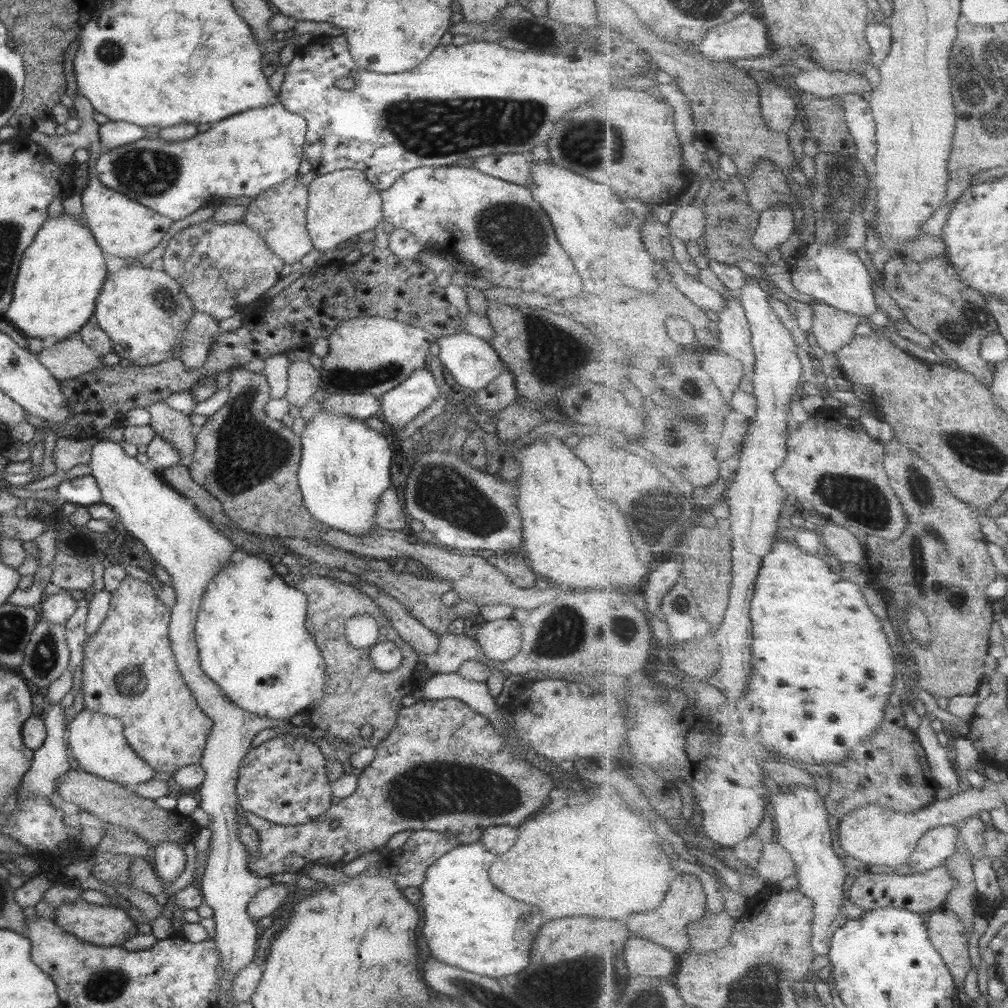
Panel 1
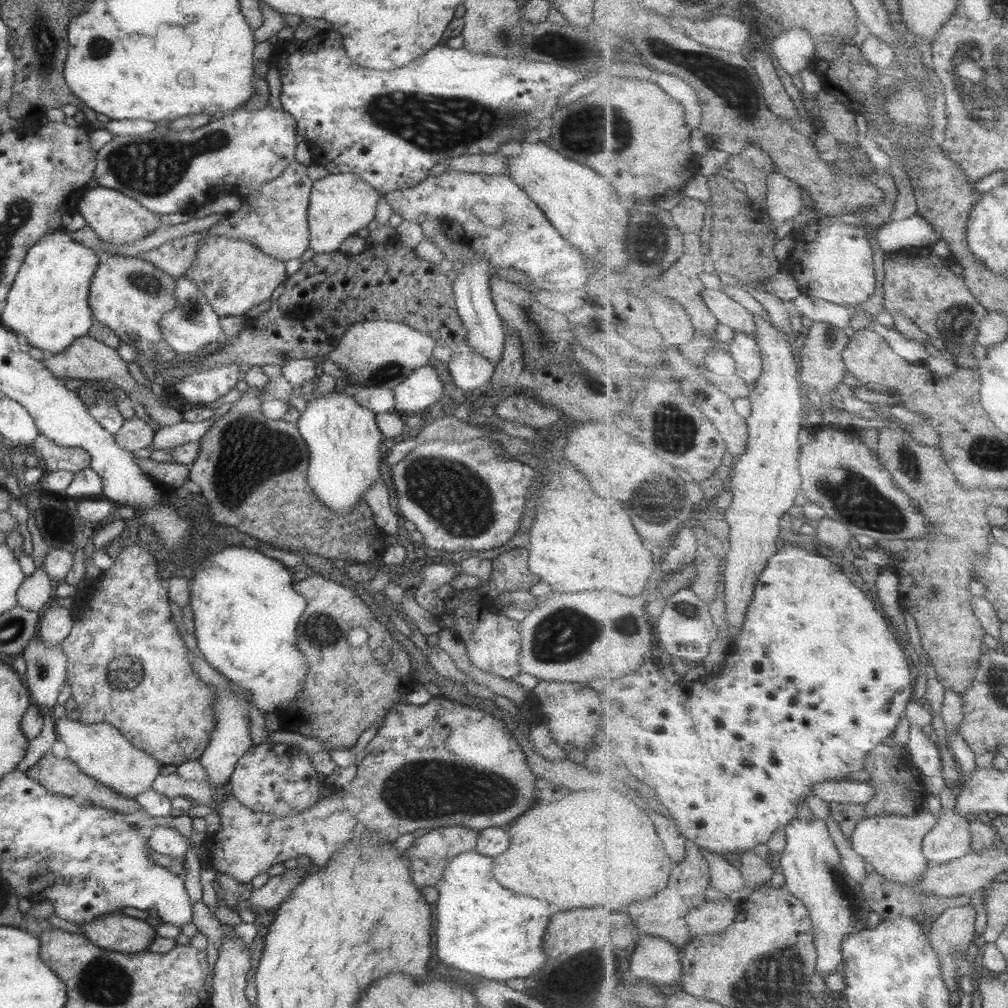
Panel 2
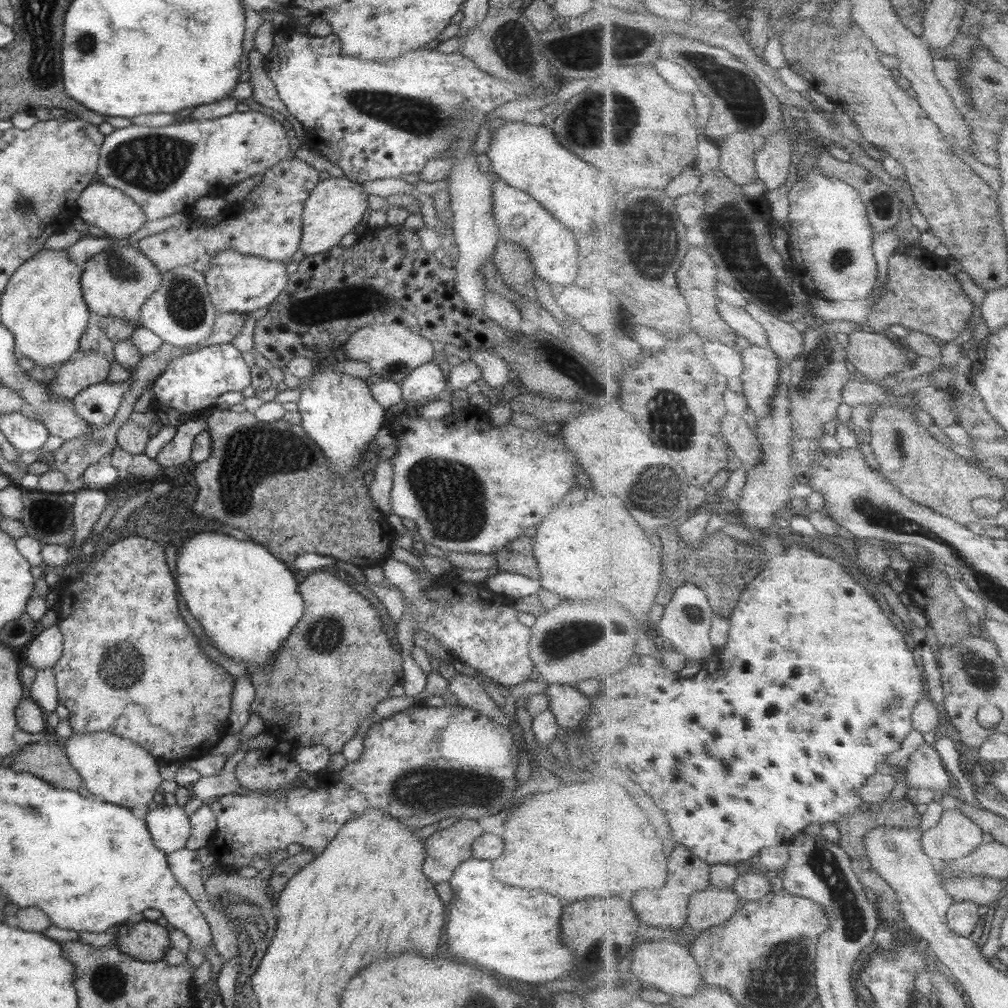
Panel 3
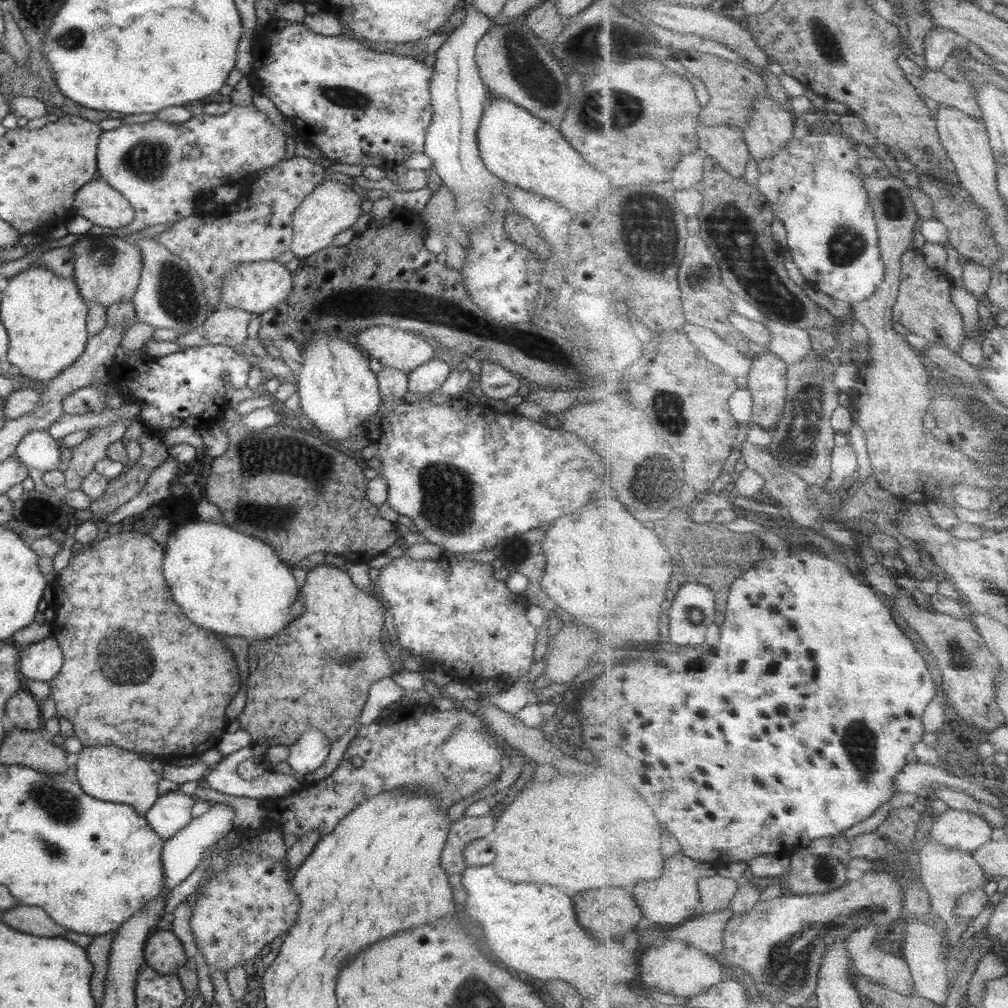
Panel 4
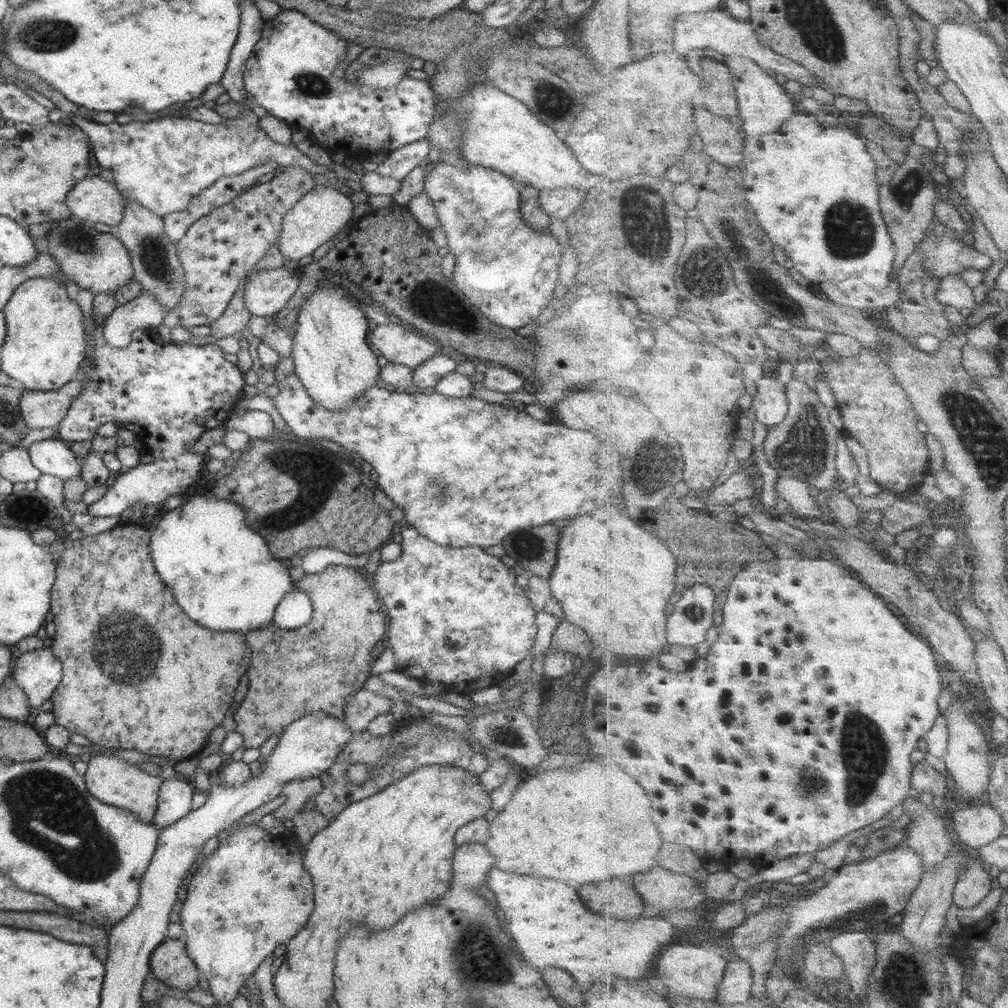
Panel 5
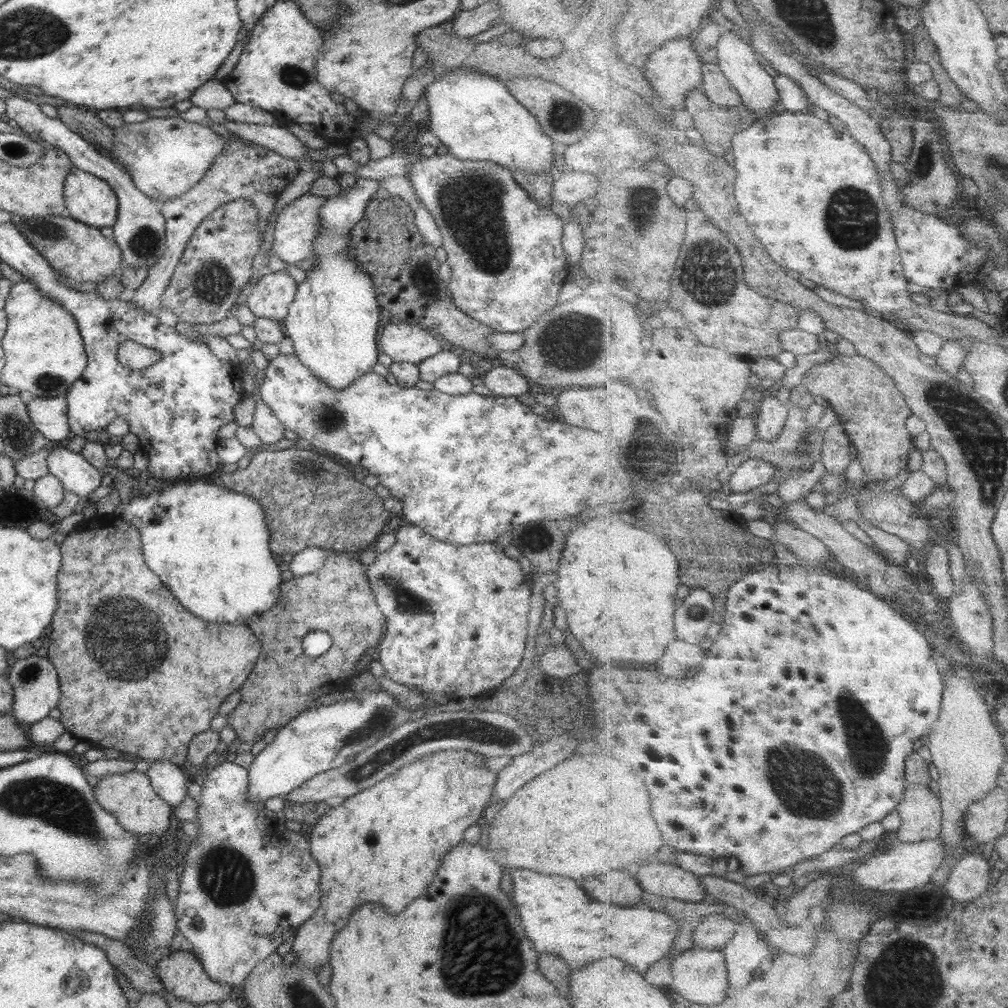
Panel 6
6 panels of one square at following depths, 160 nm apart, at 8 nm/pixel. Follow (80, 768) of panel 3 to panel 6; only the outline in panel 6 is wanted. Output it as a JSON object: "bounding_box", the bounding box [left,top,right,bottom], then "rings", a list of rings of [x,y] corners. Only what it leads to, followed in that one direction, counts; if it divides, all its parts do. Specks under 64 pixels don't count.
{"bounding_box":[91,771,171,834],"rings":[[[128,771],[122,774],[108,774],[99,777],[91,788],[97,805],[105,812],[112,814],[127,832],[141,834],[161,834],[169,826],[171,807],[160,800],[150,785],[145,773]]]}

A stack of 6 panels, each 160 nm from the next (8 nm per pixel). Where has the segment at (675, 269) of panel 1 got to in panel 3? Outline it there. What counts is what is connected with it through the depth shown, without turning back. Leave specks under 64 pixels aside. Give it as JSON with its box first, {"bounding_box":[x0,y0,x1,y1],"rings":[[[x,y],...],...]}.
{"bounding_box":[719,299,770,347],"rings":[[[721,299],[719,311],[722,319],[733,328],[737,336],[744,338],[744,343],[761,347],[770,346],[765,328],[746,311],[745,307],[733,306]]]}

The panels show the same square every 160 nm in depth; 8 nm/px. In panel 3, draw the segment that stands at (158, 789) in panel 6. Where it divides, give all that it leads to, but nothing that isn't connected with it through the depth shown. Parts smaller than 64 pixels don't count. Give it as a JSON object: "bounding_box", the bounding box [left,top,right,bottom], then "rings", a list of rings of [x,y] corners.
{"bounding_box":[145,801,190,855],"rings":[[[170,801],[164,808],[155,808],[145,815],[147,830],[153,846],[166,855],[185,847],[190,835],[190,822],[179,807]]]}

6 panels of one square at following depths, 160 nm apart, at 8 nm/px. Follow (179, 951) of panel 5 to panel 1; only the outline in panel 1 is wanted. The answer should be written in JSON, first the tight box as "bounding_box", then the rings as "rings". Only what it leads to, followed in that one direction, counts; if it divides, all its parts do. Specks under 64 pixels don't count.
{"bounding_box":[52,900,136,946],"rings":[[[84,900],[72,903],[63,902],[55,907],[52,921],[65,932],[77,937],[78,940],[92,946],[118,946],[136,934],[136,922],[131,920],[123,908],[110,905],[96,905]]]}

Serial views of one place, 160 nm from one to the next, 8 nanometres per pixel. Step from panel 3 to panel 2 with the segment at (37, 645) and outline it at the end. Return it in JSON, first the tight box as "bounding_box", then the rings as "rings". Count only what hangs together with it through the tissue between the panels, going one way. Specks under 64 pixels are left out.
{"bounding_box":[37,597,73,645],"rings":[[[53,597],[47,608],[40,613],[37,637],[46,645],[60,644],[69,634],[73,624],[72,610],[59,606],[59,599]]]}

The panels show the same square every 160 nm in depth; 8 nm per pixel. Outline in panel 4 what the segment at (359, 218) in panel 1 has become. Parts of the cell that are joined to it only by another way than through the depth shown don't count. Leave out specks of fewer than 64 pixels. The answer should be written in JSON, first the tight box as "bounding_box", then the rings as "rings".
{"bounding_box":[289,180,362,259],"rings":[[[324,180],[315,186],[291,214],[293,238],[289,252],[297,259],[297,256],[309,256],[321,248],[327,248],[335,234],[347,230],[359,218],[359,215],[362,215],[360,209],[362,200],[347,184],[341,184],[338,181]]]}

